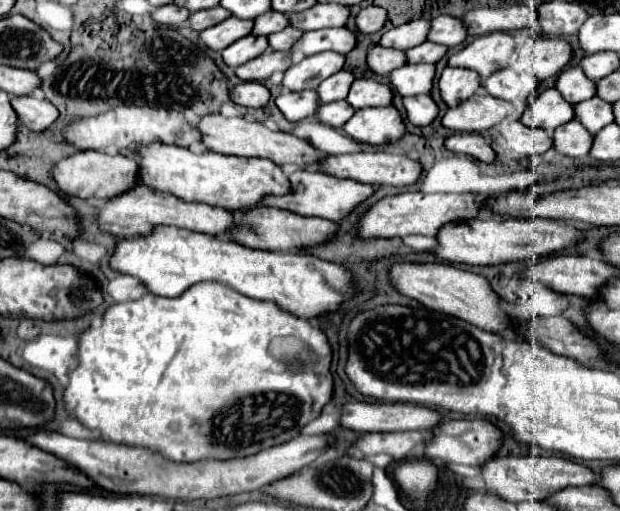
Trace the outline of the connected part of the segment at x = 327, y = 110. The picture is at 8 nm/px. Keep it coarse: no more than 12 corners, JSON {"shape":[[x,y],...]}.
{"shape":[[347,100],[319,104],[315,116],[327,126],[341,128],[355,110]]}

